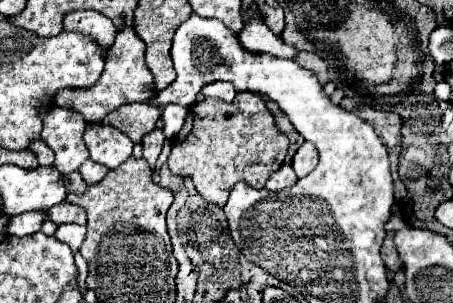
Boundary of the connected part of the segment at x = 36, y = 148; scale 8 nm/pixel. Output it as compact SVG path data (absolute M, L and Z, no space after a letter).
M33 141L31 151L37 155L39 165L43 165L43 167L53 167L53 163L55 163L53 151L51 151L51 149L49 149L49 147L47 147L43 141Z

